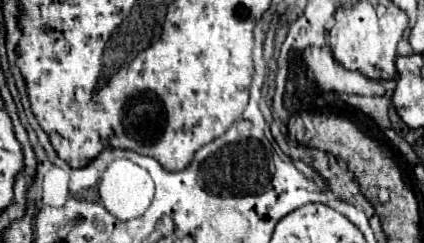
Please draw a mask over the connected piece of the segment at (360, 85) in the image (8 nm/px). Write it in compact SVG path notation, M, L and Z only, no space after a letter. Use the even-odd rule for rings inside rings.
M327 46L323 48L307 48L303 58L313 72L317 84L323 90L359 94L359 96L385 96L385 86L375 80L367 80L359 72L345 70L333 56Z

